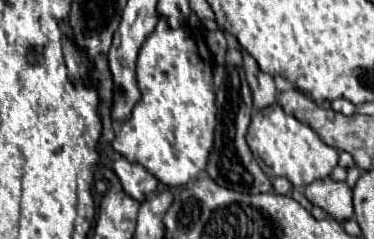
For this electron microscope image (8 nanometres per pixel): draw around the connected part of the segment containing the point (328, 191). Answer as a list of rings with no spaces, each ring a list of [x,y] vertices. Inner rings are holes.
[[[331,178],[315,180],[305,188],[305,196],[311,204],[331,214],[337,222],[353,218],[353,192],[345,182],[333,182]]]

